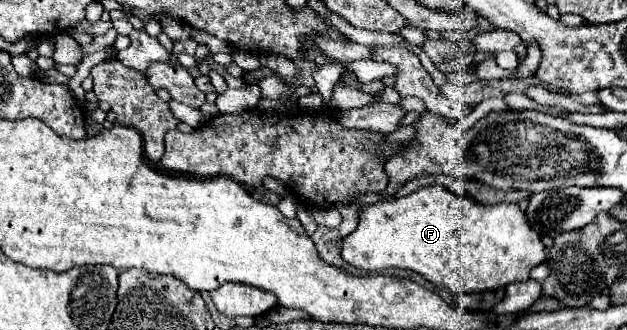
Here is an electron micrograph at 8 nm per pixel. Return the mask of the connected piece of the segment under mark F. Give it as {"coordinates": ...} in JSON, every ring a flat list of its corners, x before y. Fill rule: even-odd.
{"coordinates":[[440,185,420,187,406,197,380,201,362,209,358,227,344,237,342,257,362,271,382,271,388,267,420,273,436,289,450,293,480,293,482,289,500,289,516,281,528,281,530,271,546,259,546,247,540,235,532,231,524,211,516,203,480,205,472,199,460,199]]}

